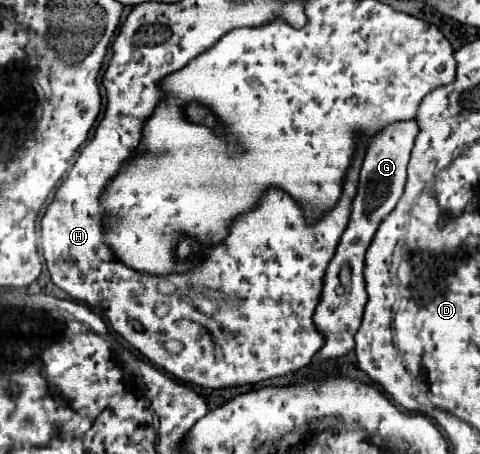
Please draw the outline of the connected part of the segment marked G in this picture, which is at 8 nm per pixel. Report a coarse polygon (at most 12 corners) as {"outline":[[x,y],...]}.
{"outline":[[415,118],[369,142],[313,316],[339,358],[367,302],[365,252],[407,180]]}

